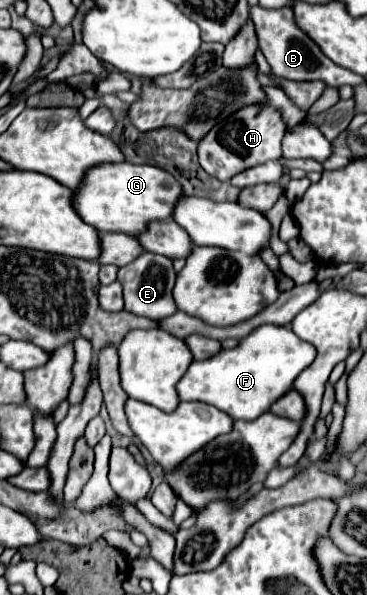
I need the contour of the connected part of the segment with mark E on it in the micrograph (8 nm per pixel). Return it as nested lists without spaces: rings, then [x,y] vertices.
[[[142,251],[138,259],[118,269],[118,281],[122,283],[122,289],[124,289],[124,309],[134,315],[150,317],[156,321],[164,319],[166,315],[172,315],[172,311],[176,309],[172,299],[174,279],[176,279],[176,273],[172,267],[172,259],[164,255],[154,255],[150,251]]]

